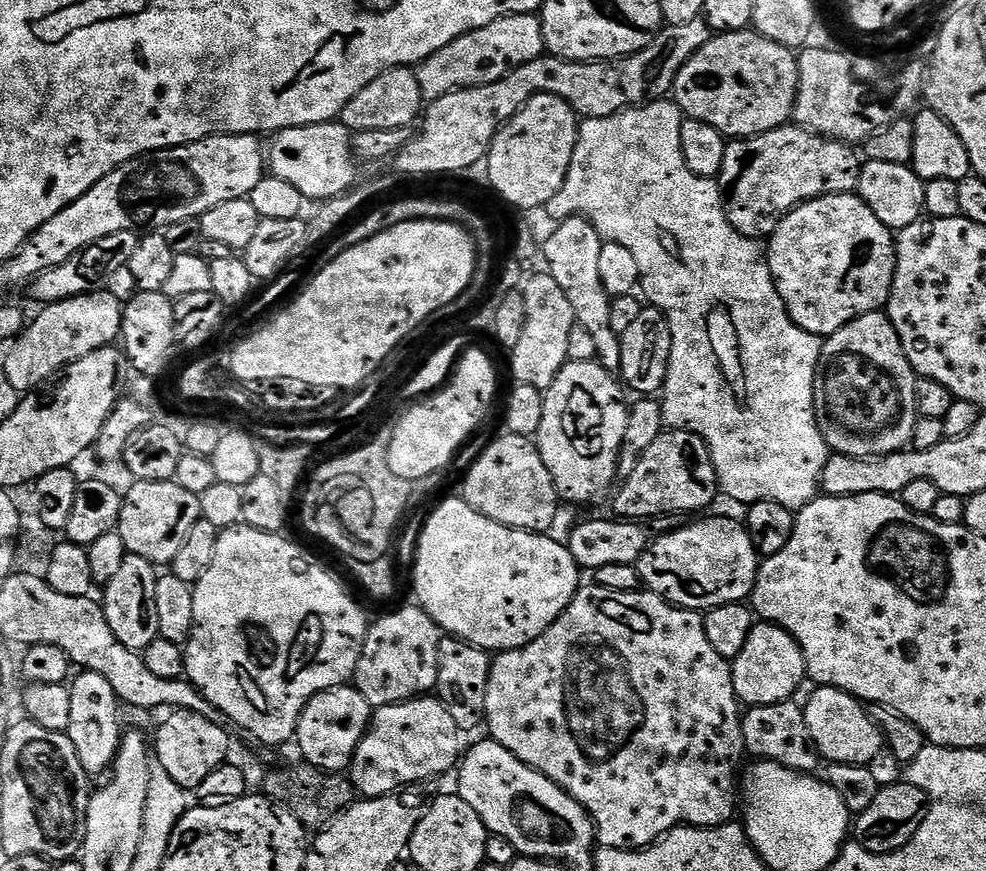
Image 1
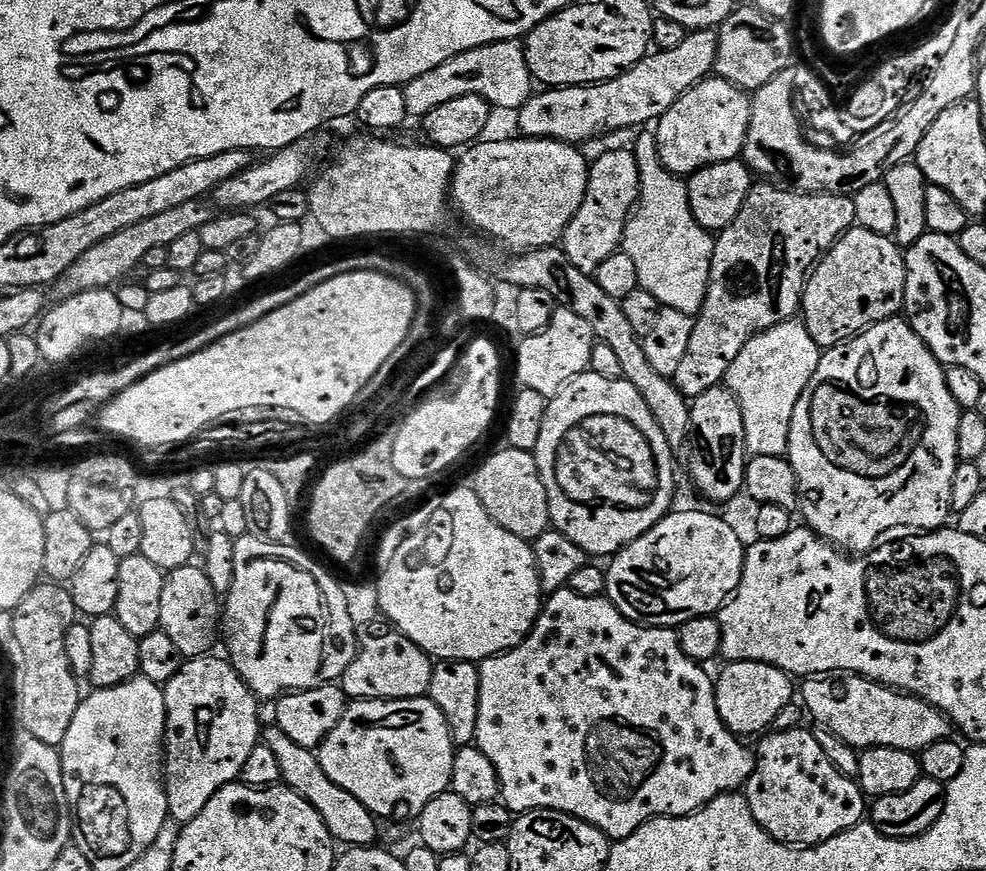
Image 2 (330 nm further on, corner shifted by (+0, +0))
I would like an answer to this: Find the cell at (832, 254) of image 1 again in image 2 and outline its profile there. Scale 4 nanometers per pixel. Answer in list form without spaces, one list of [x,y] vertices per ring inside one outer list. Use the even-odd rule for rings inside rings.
[[[854,226],[812,269],[804,284],[802,323],[817,346],[827,350],[835,344],[842,344],[854,336],[859,336],[861,332],[878,322],[899,317],[904,306],[905,294],[906,266],[900,245],[892,236],[874,234],[874,230]]]

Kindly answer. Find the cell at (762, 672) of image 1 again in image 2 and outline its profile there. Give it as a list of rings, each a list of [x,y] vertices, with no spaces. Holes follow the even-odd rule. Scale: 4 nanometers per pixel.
[[[737,660],[727,667],[714,680],[718,714],[722,722],[741,738],[749,738],[755,732],[767,733],[775,725],[772,723],[783,714],[784,707],[792,700],[793,677],[781,668],[749,660]]]

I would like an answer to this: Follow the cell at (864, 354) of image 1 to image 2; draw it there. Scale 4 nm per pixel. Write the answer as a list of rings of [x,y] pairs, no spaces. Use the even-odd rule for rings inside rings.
[[[903,318],[878,322],[861,332],[859,336],[854,336],[842,344],[835,344],[833,348],[827,349],[821,355],[818,370],[814,370],[814,378],[810,378],[806,390],[802,390],[802,398],[798,398],[798,406],[794,406],[794,418],[790,422],[790,442],[786,453],[786,458],[796,475],[798,512],[804,515],[803,523],[817,536],[839,546],[845,553],[867,554],[872,551],[873,542],[884,538],[879,536],[884,536],[895,528],[939,530],[949,523],[953,515],[954,474],[957,464],[961,463],[958,454],[958,422],[962,409],[958,406],[958,402],[954,402],[954,394],[950,394],[950,386],[946,382],[944,370],[945,365],[937,362],[932,351],[922,342],[922,338],[914,334],[908,321]]]

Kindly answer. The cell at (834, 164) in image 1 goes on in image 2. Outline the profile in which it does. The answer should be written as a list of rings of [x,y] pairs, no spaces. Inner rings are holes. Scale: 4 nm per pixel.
[[[772,182],[753,183],[738,218],[726,226],[714,240],[710,266],[710,283],[704,305],[695,317],[694,334],[678,366],[678,374],[670,379],[679,392],[689,398],[706,394],[706,390],[725,383],[734,358],[759,332],[770,330],[793,319],[804,303],[804,284],[816,263],[856,224],[854,202],[850,196],[835,196],[829,192],[793,192]]]

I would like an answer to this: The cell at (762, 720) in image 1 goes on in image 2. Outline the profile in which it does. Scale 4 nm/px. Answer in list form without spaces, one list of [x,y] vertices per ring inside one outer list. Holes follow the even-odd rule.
[[[807,727],[804,728],[788,728],[785,732],[776,732],[772,730],[763,737],[764,740],[760,744],[760,752],[755,753],[756,768],[752,772],[746,785],[746,795],[748,798],[748,805],[754,814],[754,818],[769,832],[775,840],[780,840],[783,844],[790,844],[793,846],[815,846],[826,842],[830,838],[837,836],[839,832],[850,830],[855,824],[861,823],[866,816],[866,797],[864,791],[860,789],[859,783],[853,777],[842,774],[842,770],[838,770],[838,766],[834,766],[834,762],[830,762],[830,758],[826,758],[826,750],[822,750],[822,746],[818,746],[818,738],[814,738],[814,734]]]

